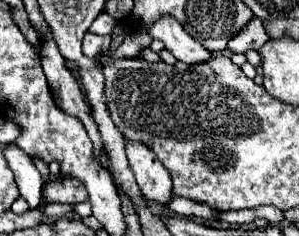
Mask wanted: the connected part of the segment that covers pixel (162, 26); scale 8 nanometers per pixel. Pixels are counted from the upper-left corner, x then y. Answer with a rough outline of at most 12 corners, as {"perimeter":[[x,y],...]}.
{"perimeter":[[173,16],[147,26],[185,64],[213,56]]}

